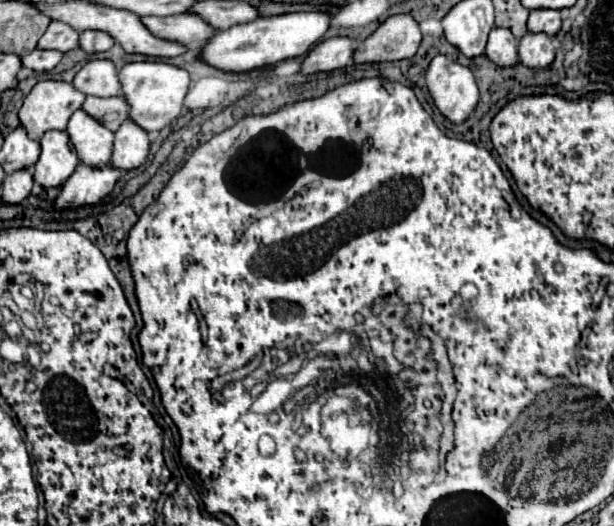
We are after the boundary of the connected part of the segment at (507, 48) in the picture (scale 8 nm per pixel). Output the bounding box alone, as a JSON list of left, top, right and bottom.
[485,29,519,67]

